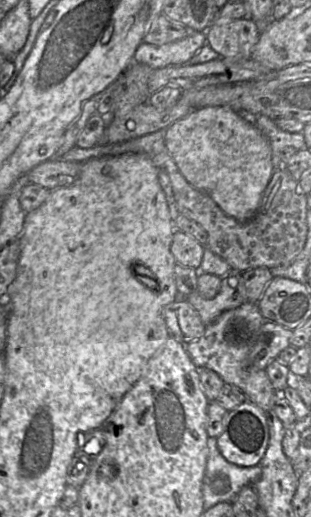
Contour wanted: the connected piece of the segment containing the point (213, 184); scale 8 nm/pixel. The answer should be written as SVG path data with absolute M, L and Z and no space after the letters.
M207 106L192 110L165 129L165 146L185 179L196 189L209 195L221 210L238 222L252 219L264 190L274 172L268 139L255 126L229 107Z

